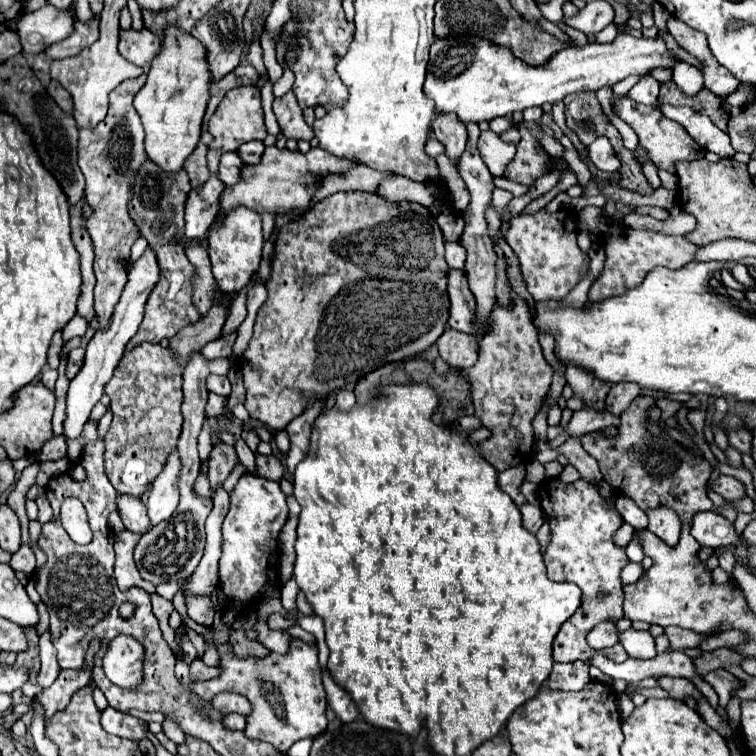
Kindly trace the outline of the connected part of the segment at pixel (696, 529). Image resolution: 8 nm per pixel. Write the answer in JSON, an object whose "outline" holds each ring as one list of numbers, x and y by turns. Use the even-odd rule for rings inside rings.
{"outline":[[716,510,698,512,692,518,692,536,700,546,720,548,720,546,742,546,744,540,740,534,736,534,736,528,730,520,726,520]]}

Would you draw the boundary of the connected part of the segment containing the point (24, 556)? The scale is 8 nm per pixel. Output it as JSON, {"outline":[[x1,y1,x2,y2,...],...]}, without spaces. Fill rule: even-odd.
{"outline":[[22,546,10,560,12,570,22,570,26,574,34,572,34,552,28,546]]}

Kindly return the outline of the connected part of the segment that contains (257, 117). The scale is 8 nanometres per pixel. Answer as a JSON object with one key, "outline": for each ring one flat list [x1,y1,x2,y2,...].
{"outline":[[240,86,230,90,224,100,218,104,216,112,210,118,210,130,214,140,208,144,208,168,210,172,218,172,220,156,230,150,238,150,244,142,250,140,264,140,266,138,266,126,264,126,264,112,260,102,260,90,258,86]]}

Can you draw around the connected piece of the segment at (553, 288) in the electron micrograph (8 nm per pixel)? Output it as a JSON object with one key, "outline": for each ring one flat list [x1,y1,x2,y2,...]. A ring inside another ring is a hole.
{"outline":[[538,210,532,216,514,216,512,218,510,230,506,234,506,242,510,244,510,248,520,258,526,288,536,300,542,300,542,302,546,302,546,300,562,300,588,274,588,260,590,258,578,248,576,234,578,234,576,232,576,216,570,214,570,212,548,214,546,210]]}

